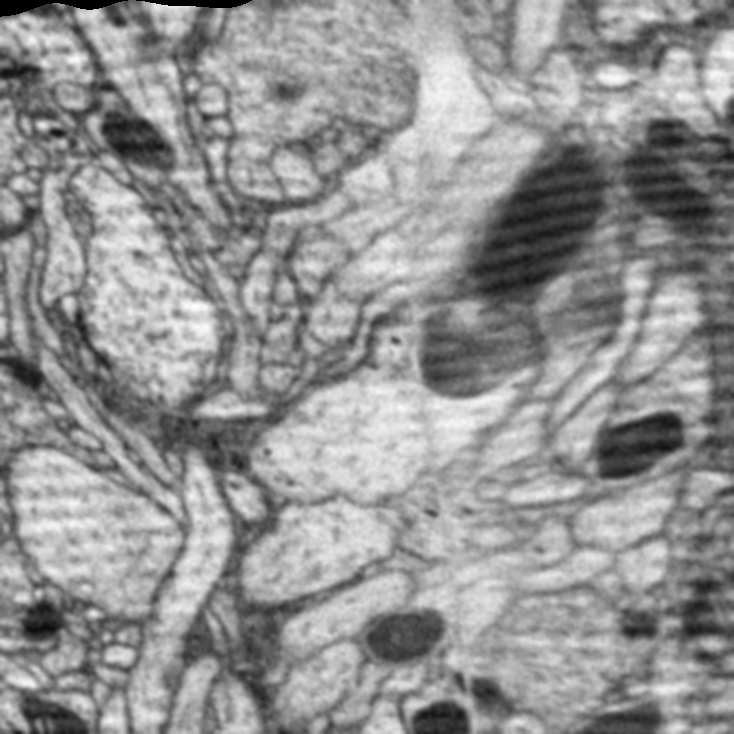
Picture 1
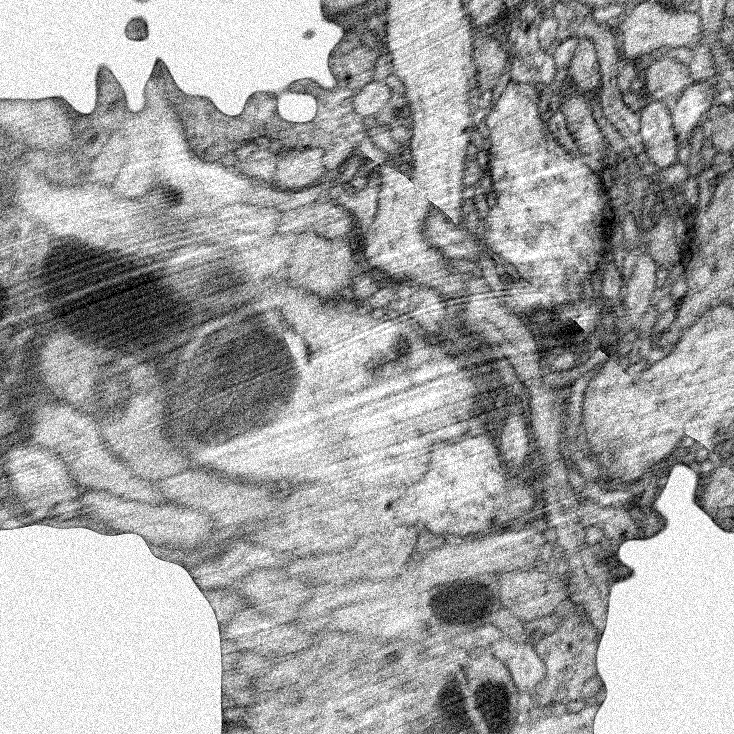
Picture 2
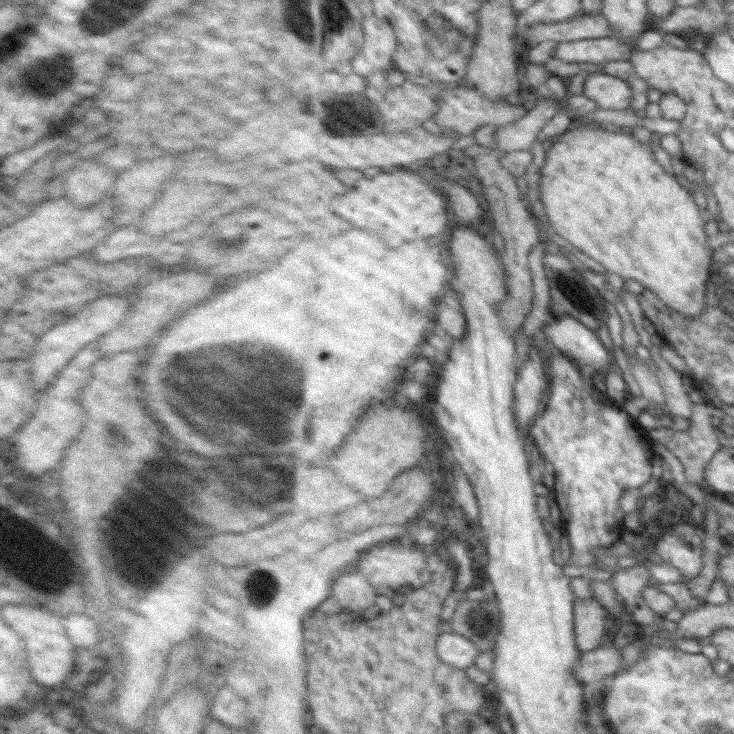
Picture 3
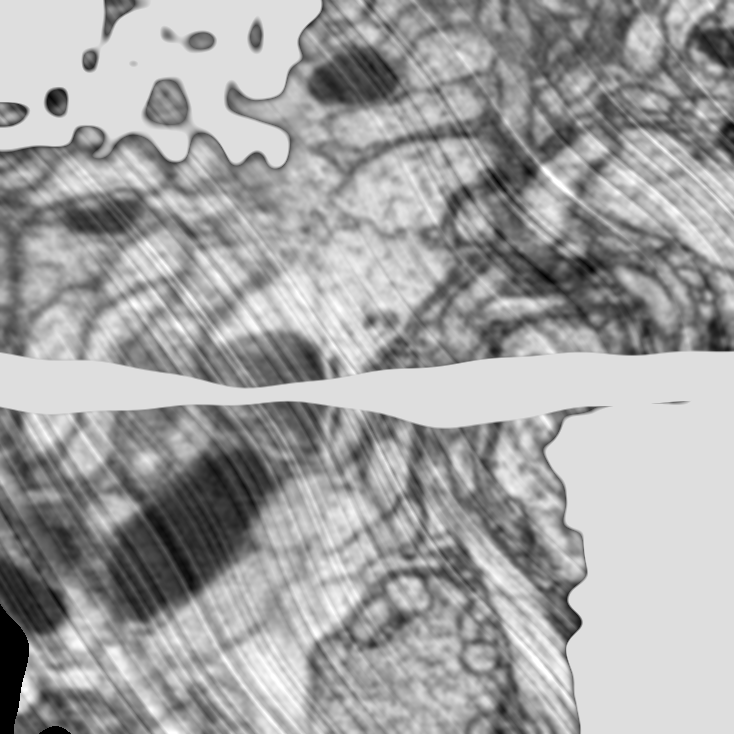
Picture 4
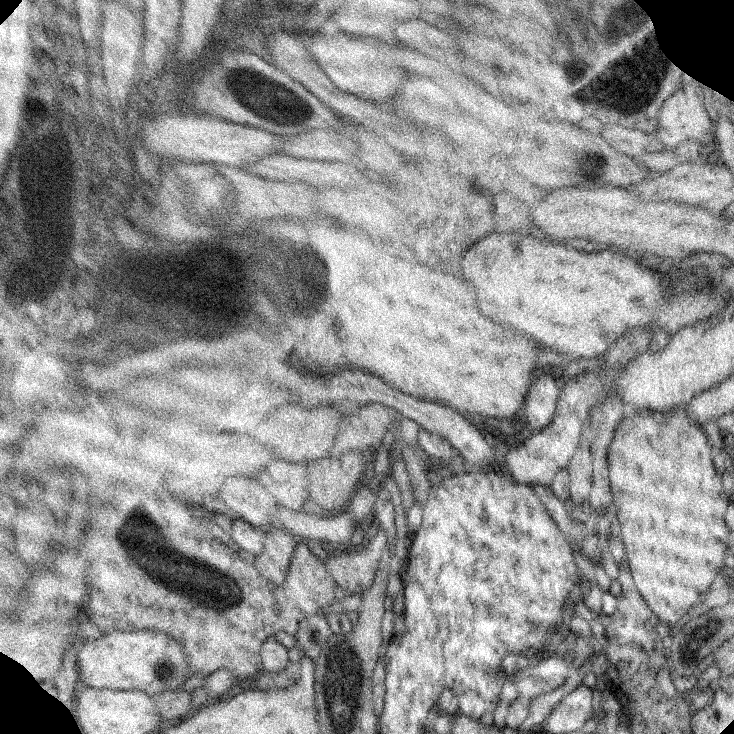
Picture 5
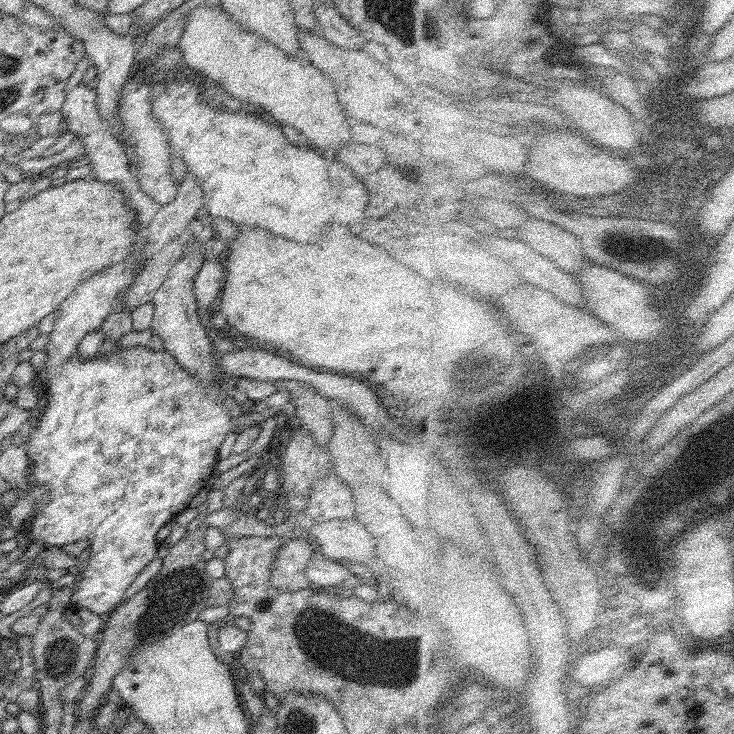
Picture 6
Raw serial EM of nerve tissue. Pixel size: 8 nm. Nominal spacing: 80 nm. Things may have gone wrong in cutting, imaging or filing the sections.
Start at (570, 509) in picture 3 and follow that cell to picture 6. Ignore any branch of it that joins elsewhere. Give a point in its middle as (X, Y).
(123, 450)

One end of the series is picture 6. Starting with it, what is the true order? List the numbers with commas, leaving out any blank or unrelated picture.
6, 5, 1, 4, 2, 3

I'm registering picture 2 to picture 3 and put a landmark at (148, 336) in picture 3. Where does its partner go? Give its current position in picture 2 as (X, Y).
(185, 475)

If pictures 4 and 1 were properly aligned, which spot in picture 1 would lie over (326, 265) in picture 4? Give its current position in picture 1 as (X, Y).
(416, 457)

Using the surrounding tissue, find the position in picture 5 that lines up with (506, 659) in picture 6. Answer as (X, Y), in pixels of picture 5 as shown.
(61, 445)

